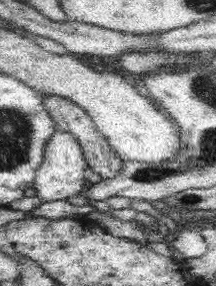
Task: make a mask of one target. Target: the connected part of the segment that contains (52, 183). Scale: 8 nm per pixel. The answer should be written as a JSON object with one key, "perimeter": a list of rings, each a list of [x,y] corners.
{"perimeter":[[[52,119],[52,134],[42,146],[42,158],[36,166],[34,188],[37,195],[45,202],[65,200],[81,192],[85,183],[87,166],[79,140],[67,130],[62,130]]]}

